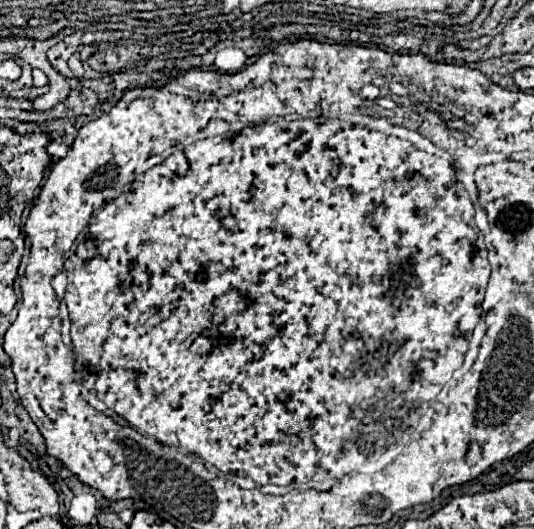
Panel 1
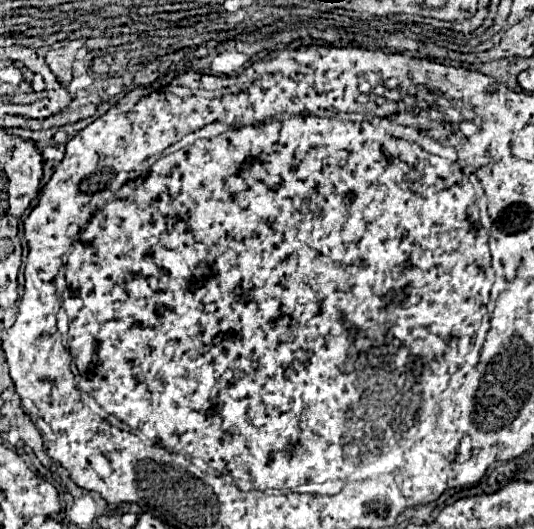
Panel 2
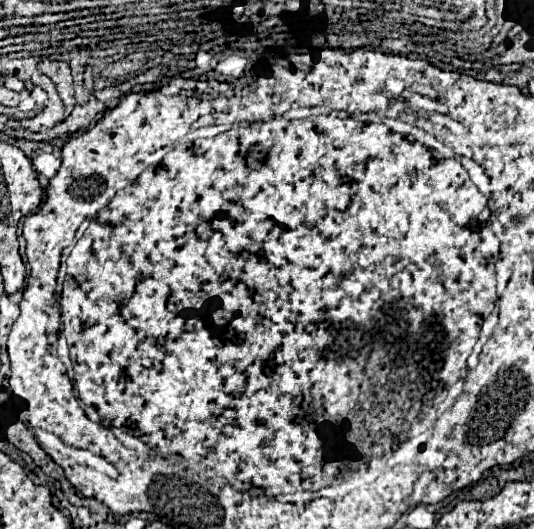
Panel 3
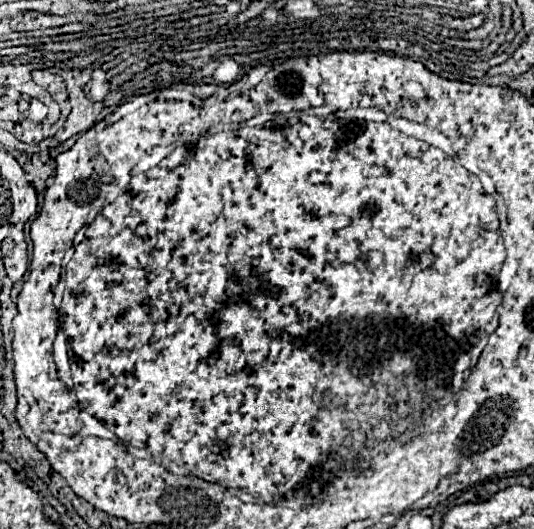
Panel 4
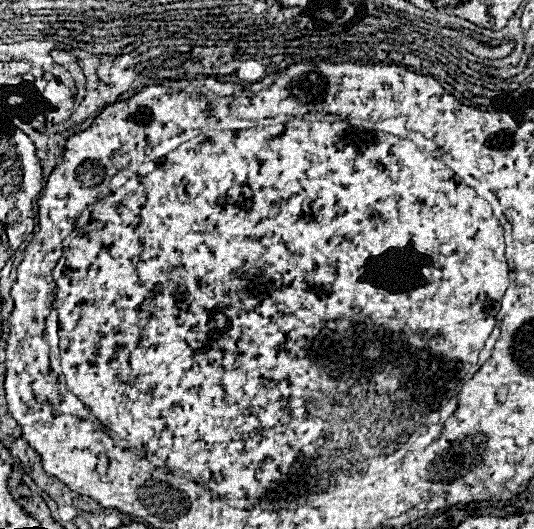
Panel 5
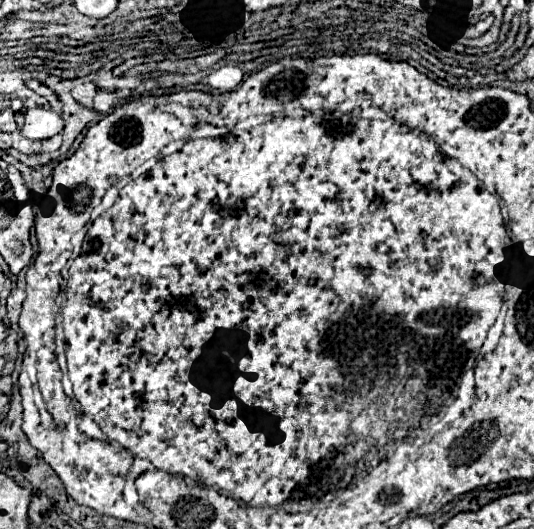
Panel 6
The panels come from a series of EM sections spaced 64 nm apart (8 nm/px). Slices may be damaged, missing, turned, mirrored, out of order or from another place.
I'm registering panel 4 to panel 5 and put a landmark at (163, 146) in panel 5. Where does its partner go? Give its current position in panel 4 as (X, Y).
(150, 159)

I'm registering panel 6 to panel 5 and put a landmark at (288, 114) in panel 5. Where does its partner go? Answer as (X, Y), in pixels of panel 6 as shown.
(271, 113)

